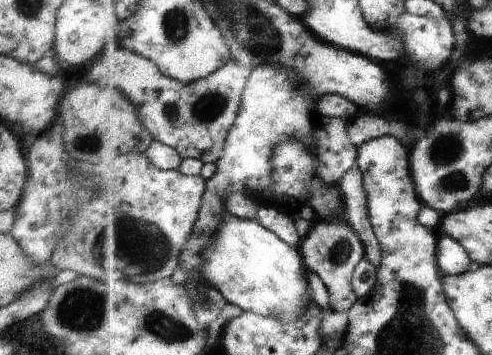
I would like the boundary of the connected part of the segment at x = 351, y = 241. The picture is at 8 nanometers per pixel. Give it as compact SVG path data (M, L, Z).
M343 210L334 218L316 216L299 247L309 270L317 273L328 288L331 309L339 312L351 311L360 298L355 293L353 278L359 263L367 258L367 249L362 237L351 223L348 212Z

